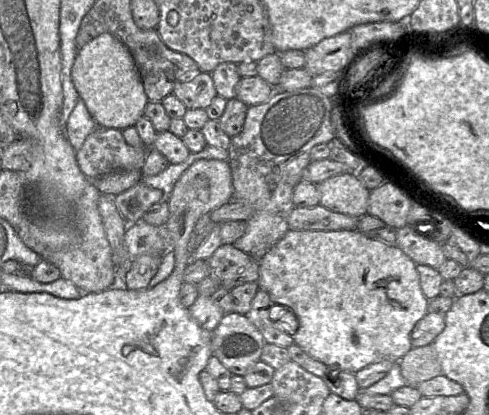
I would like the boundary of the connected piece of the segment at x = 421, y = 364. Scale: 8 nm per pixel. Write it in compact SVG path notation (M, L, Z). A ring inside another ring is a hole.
M432 344L410 349L399 364L406 384L412 387L442 374L440 361Z

